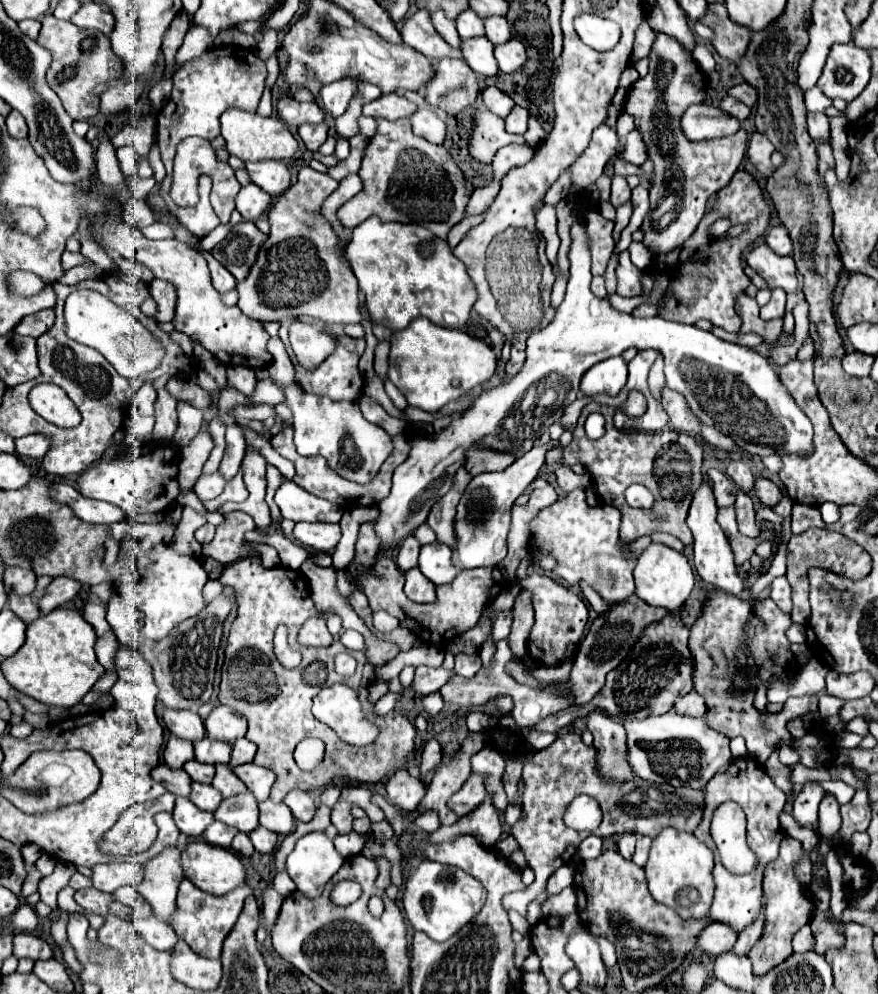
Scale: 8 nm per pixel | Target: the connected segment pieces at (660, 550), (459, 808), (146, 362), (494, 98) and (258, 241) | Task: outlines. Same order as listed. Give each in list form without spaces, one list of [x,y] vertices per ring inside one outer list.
[[[651,543],[641,553],[633,576],[635,585],[637,585],[637,589],[635,589],[637,597],[641,597],[643,601],[647,601],[653,607],[663,607],[669,613],[677,613],[683,607],[683,603],[689,599],[693,583],[695,583],[695,575],[693,575],[693,569],[691,569],[687,557],[683,553],[677,553],[675,549],[659,545],[659,543]]]
[[[473,773],[465,785],[449,799],[449,809],[453,809],[453,813],[457,817],[463,817],[467,813],[471,813],[481,801],[485,799],[485,785],[483,785],[483,777]]]
[[[73,291],[65,301],[67,335],[79,343],[95,347],[127,379],[141,377],[159,367],[163,345],[127,309],[121,309],[97,291]]]
[[[493,85],[483,91],[483,101],[485,101],[487,109],[489,109],[491,113],[499,115],[501,119],[505,119],[505,117],[511,113],[513,105],[515,105],[515,101],[513,101],[507,93],[503,93],[501,89],[497,89],[497,87],[493,87]]]
[[[243,221],[235,225],[229,231],[229,235],[211,249],[211,253],[223,267],[227,267],[233,273],[237,281],[243,281],[265,241],[267,241],[267,235],[263,235],[255,227],[255,223]]]

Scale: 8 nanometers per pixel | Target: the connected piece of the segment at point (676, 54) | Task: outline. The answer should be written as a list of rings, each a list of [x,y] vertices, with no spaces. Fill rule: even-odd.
[[[665,33],[657,35],[649,57],[649,73],[629,87],[623,109],[637,121],[647,155],[653,161],[649,185],[651,211],[641,229],[645,233],[645,247],[657,255],[673,251],[695,233],[699,221],[707,213],[709,199],[719,193],[739,169],[747,149],[748,134],[740,129],[729,137],[705,141],[685,139],[681,133],[681,113],[693,103],[703,103],[703,95],[707,95],[709,87],[707,75],[693,61],[691,53],[685,57],[681,45],[677,45],[673,37],[665,37]],[[689,77],[693,77],[693,81],[689,81]]]

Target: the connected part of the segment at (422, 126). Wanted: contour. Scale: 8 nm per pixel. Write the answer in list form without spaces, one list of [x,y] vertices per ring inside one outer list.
[[[419,109],[417,113],[411,115],[411,125],[413,125],[413,133],[425,137],[431,143],[441,145],[445,141],[447,135],[447,127],[441,115],[437,115],[435,111],[429,109]]]

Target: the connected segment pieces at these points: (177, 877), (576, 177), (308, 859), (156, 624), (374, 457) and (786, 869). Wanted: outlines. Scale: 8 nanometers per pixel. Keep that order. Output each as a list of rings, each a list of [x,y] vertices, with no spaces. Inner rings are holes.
[[[163,849],[157,857],[145,861],[141,865],[145,869],[145,877],[137,891],[151,903],[155,915],[161,921],[171,921],[171,913],[175,911],[177,887],[183,881],[183,871],[179,865],[179,849]]]
[[[599,125],[593,131],[589,147],[569,167],[571,181],[583,189],[595,183],[601,177],[601,169],[615,155],[615,151],[621,153],[621,143],[619,137],[615,135],[615,129],[607,125]]]
[[[323,831],[303,835],[295,849],[287,855],[285,867],[295,881],[297,891],[305,897],[319,897],[331,877],[343,865],[343,857],[333,847],[333,841]]]
[[[129,541],[121,545],[121,553],[131,553],[137,559],[137,571],[141,575],[137,605],[143,611],[143,625],[141,625],[143,639],[159,641],[167,637],[171,629],[177,627],[177,623],[197,615],[205,607],[201,589],[209,581],[209,577],[197,557],[179,555],[169,545],[157,545],[149,553],[143,553],[139,551],[139,547],[129,547]]]
[[[319,401],[317,405],[315,409],[303,409],[303,417],[299,419],[301,429],[295,429],[297,453],[305,457],[321,455],[341,477],[355,483],[369,483],[393,451],[391,435],[383,427],[369,423],[361,415],[357,401]]]
[[[783,837],[781,859],[769,863],[763,871],[763,891],[769,895],[769,901],[765,901],[765,929],[763,929],[761,939],[749,951],[749,959],[753,961],[757,975],[763,975],[769,969],[777,967],[781,961],[785,961],[785,957],[789,957],[793,953],[793,949],[791,949],[793,935],[811,921],[813,905],[811,905],[809,893],[795,877],[795,865],[805,855],[807,855],[807,851],[803,849],[803,845],[797,839]]]

